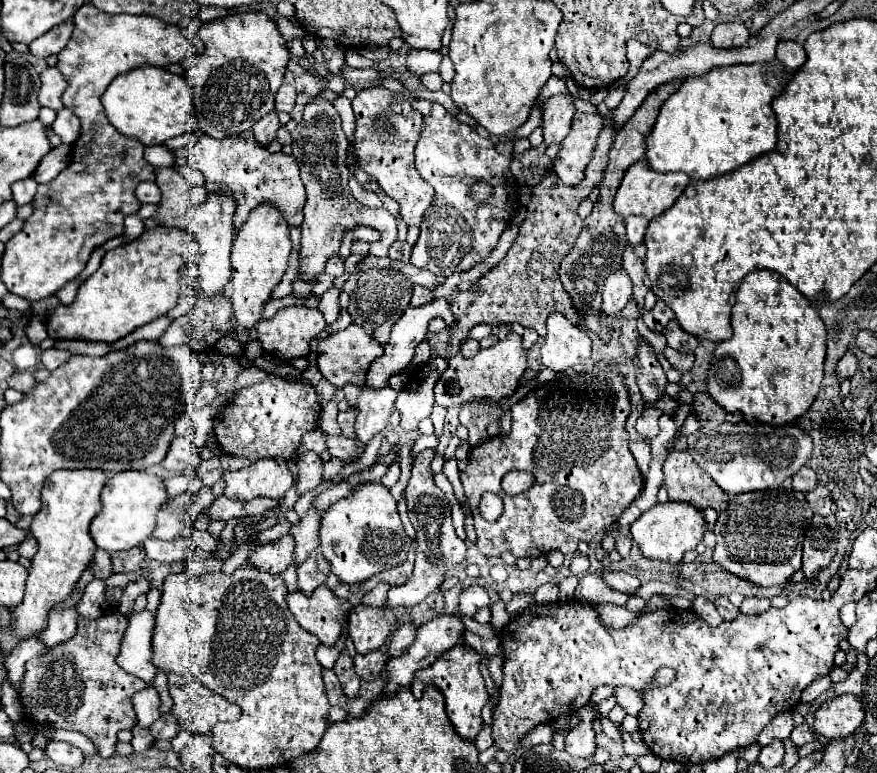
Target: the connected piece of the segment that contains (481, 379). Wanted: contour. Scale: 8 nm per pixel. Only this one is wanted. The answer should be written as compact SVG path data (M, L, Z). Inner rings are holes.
M509 331L503 341L489 349L481 349L475 357L467 359L455 355L449 359L449 367L441 373L435 385L435 403L441 407L461 407L471 399L477 397L491 397L491 399L507 399L519 387L519 379L527 367L527 353L521 347L521 337L515 331Z

